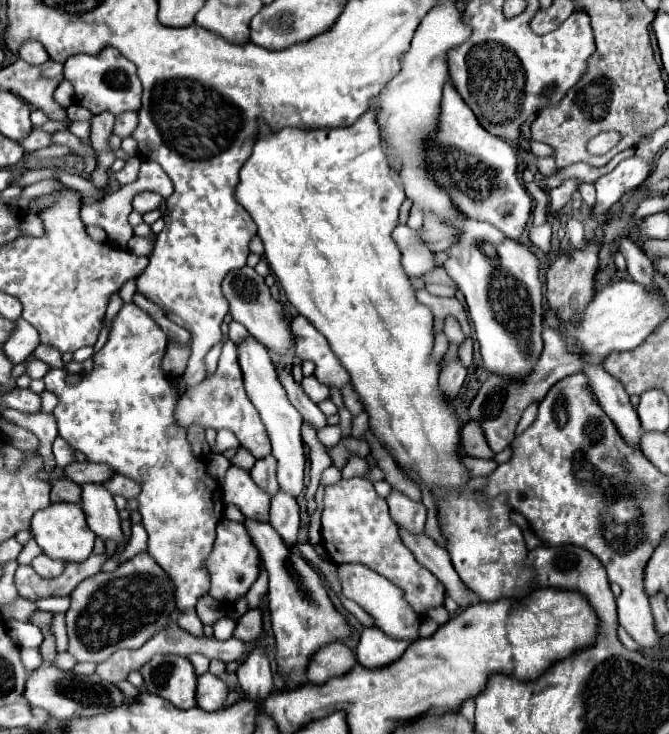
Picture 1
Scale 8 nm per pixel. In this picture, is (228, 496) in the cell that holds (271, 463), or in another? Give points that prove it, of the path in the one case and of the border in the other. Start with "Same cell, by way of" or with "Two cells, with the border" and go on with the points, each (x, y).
Two cells, with the border (250, 471), (253, 482), (255, 482), (257, 486), (260, 486), (261, 490), (267, 492), (267, 494), (270, 496), (270, 499)

